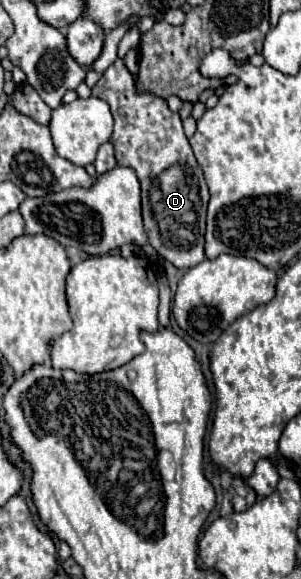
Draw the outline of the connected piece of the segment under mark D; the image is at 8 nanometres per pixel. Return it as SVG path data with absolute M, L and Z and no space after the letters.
M117 58L93 86L93 96L111 106L115 120L111 142L115 146L117 162L131 166L141 182L143 224L149 244L177 268L191 268L205 260L203 236L209 190L203 170L193 156L179 114L171 112L167 102L153 92L137 92L135 84L135 74Z

